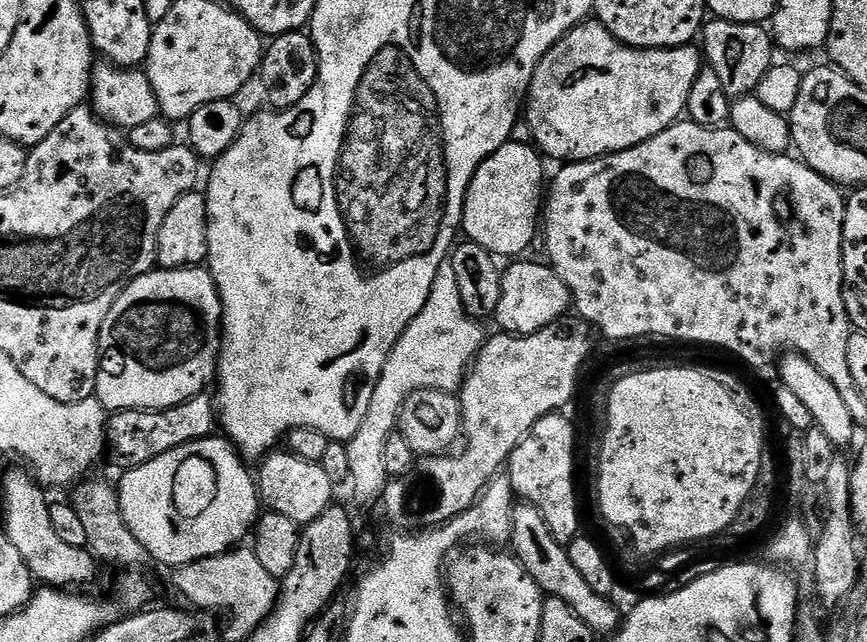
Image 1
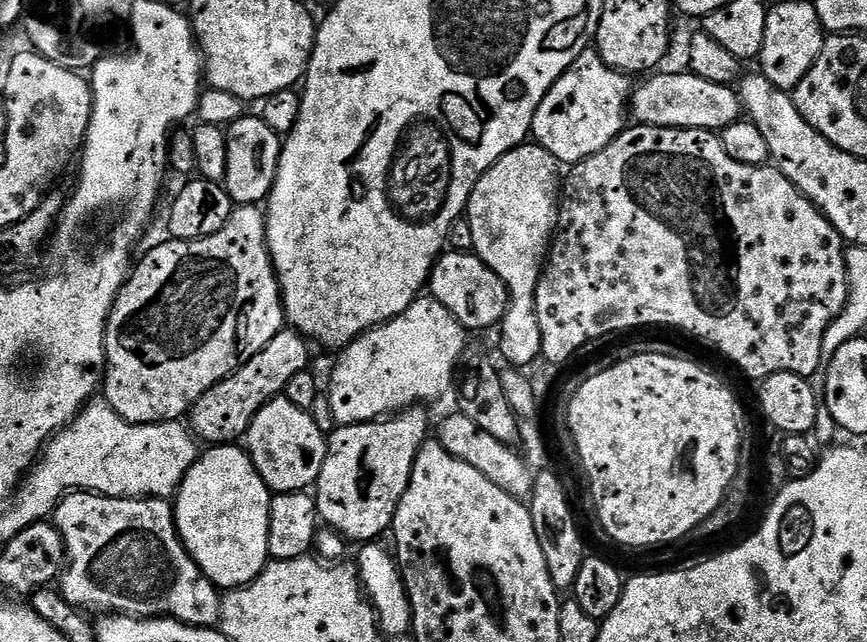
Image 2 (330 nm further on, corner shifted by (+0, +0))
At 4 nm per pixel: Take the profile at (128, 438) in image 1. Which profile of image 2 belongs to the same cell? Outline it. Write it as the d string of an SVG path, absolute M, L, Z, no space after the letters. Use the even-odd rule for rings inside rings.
M285 326L261 352L250 358L250 362L241 364L222 382L206 390L206 394L198 398L190 413L190 421L192 420L190 428L197 441L215 446L239 441L239 436L240 439L247 437L248 427L251 426L258 410L262 410L262 406L266 406L281 395L286 382L290 382L294 374L303 372L309 367L308 347L310 344L305 337L295 328Z

